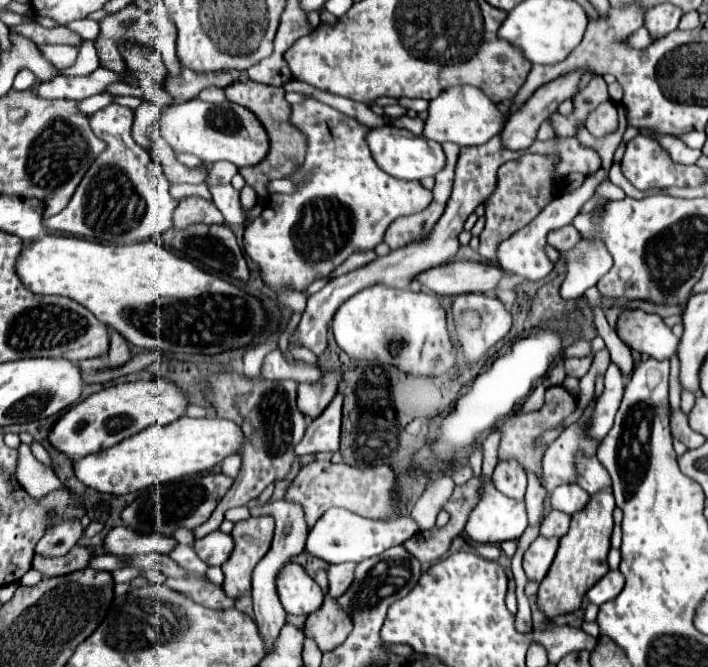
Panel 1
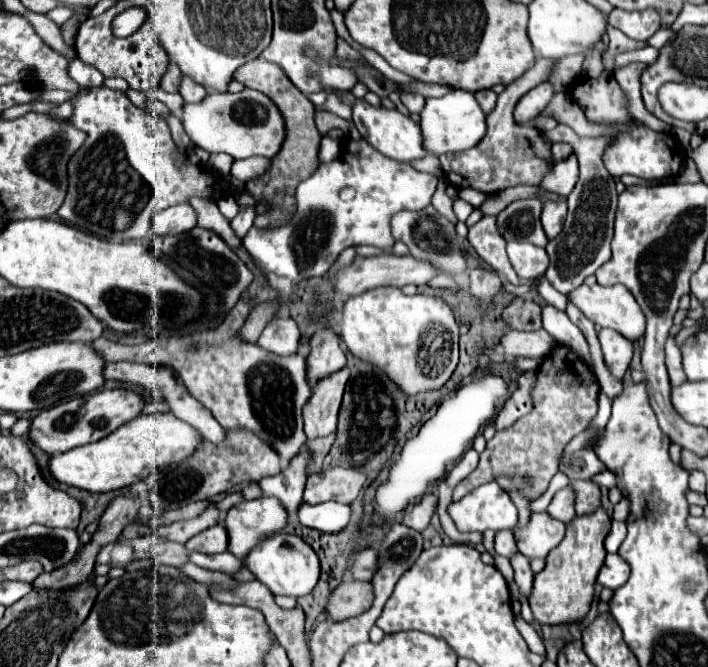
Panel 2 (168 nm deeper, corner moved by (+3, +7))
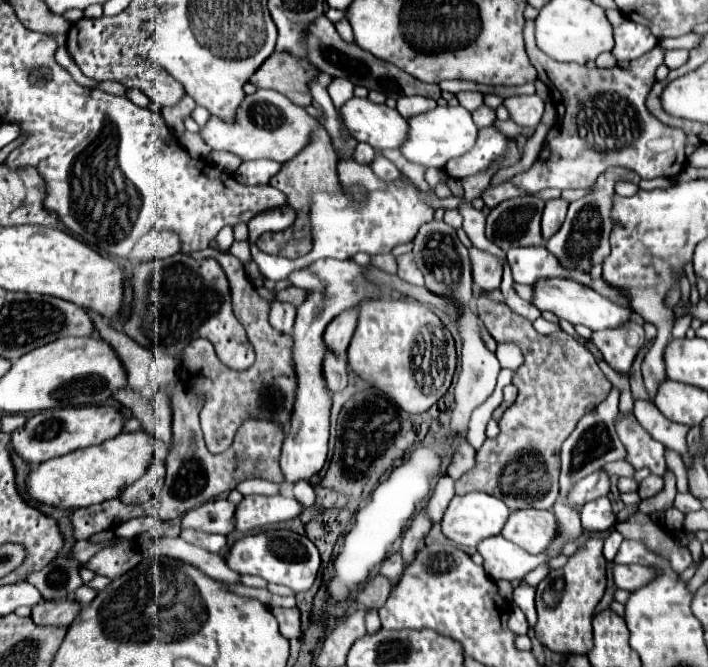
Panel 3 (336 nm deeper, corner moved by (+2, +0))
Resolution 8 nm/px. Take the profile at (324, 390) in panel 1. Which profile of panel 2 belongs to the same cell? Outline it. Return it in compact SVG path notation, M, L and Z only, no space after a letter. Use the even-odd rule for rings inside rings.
M322 328L310 338L308 354L308 382L314 384L318 378L324 378L346 366L346 352L340 344L340 334L332 328Z

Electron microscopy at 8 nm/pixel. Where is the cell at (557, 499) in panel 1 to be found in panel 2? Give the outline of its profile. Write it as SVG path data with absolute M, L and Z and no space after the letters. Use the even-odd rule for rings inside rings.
M572 482L572 488L576 492L576 514L592 514L596 508L602 506L602 494L600 486L596 482Z

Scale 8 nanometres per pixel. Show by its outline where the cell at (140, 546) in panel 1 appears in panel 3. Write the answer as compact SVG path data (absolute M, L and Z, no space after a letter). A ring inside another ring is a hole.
M227 499L207 501L205 505L183 515L181 529L191 527L205 533L229 535L233 531L233 513L235 513L235 505Z

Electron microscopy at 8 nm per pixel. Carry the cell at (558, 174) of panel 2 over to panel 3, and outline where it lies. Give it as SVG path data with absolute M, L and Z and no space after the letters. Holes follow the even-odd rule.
M525 23L525 47L527 55L537 69L539 79L549 87L551 97L557 107L557 123L551 127L551 131L545 137L543 149L539 153L539 161L521 175L513 177L513 183L521 187L523 191L537 195L541 189L587 189L595 183L595 179L607 169L607 167L625 167L641 175L641 179L655 179L655 177L677 177L681 169L685 167L685 153L683 153L683 141L685 133L681 129L673 129L657 121L645 107L645 99L655 83L655 69L663 63L665 51L657 45L649 53L645 53L639 59L631 61L629 69L587 69L585 65L577 63L557 63L549 59L537 45L533 37L533 23Z

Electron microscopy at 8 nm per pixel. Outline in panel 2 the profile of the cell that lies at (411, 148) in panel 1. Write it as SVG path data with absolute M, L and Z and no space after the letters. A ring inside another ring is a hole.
M356 98L352 102L352 122L356 124L356 128L360 130L362 138L372 144L376 150L380 150L382 154L400 160L400 162L410 162L410 160L418 160L422 156L426 156L428 152L422 146L422 134L420 134L420 126L406 114L402 114L400 110L388 110L384 106L372 106L366 100Z

